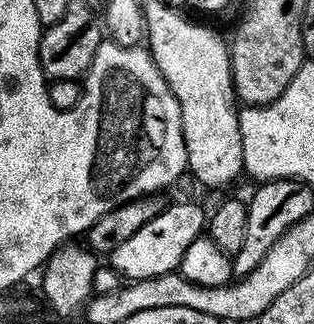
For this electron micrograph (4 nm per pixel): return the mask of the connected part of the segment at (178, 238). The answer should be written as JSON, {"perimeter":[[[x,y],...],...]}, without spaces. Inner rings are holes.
{"perimeter":[[[183,201],[180,205],[168,204],[156,217],[149,219],[145,227],[137,227],[129,239],[115,246],[115,250],[109,254],[110,268],[127,281],[153,279],[153,275],[176,272],[181,263],[181,255],[185,255],[189,243],[204,236],[204,233],[205,209],[203,213],[202,207],[191,201]]]}

